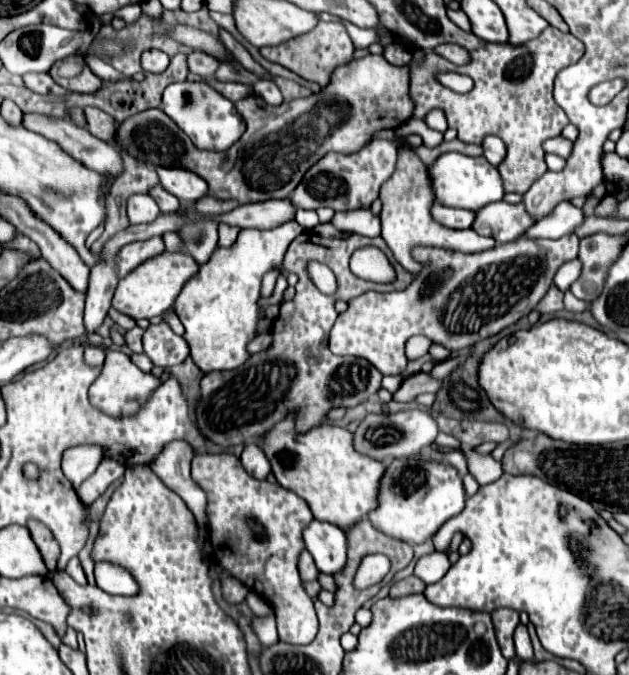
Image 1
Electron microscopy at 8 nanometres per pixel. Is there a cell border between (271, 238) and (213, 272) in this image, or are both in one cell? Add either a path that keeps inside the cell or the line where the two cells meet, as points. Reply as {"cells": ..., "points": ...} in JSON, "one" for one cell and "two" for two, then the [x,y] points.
{"cells":"one","points":[[266,258]]}

